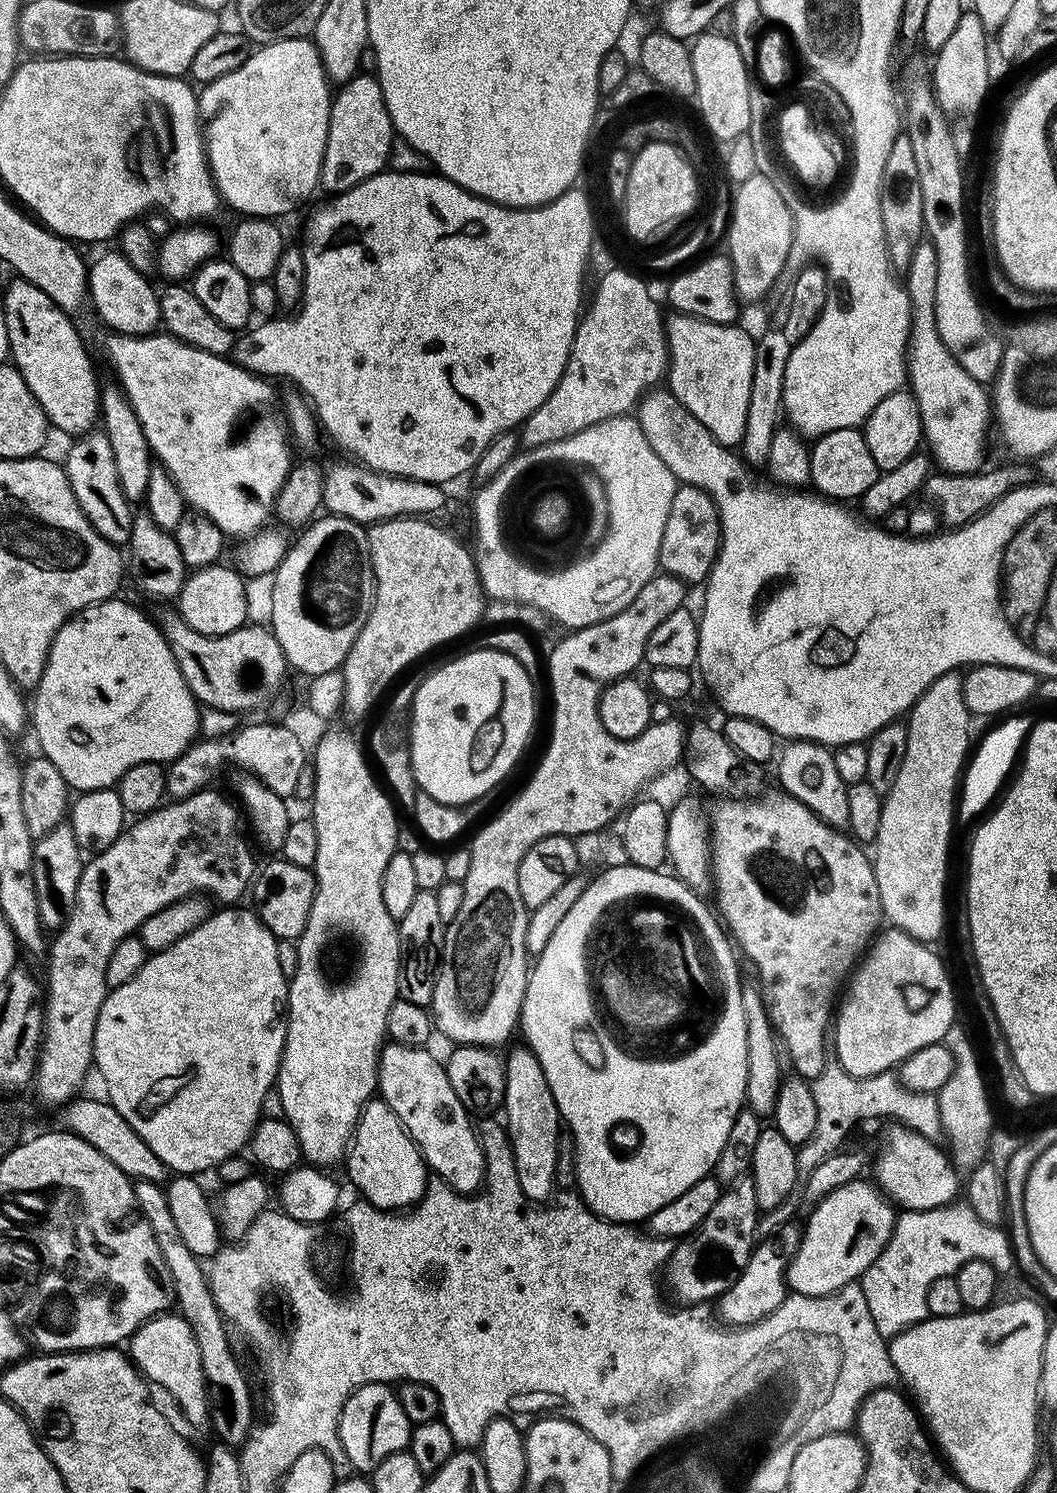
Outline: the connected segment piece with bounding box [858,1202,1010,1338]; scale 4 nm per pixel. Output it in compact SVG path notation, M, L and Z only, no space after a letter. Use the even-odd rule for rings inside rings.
M953 1202L947 1204L945 1208L901 1211L896 1217L892 1236L886 1242L882 1254L874 1258L872 1265L865 1270L858 1281L860 1289L866 1294L866 1306L870 1306L870 1318L878 1334L891 1338L910 1326L929 1319L927 1294L930 1286L933 1286L938 1278L955 1277L956 1271L966 1266L966 1262L975 1260L990 1262L995 1264L997 1276L1007 1277L1008 1264L1010 1268L1010 1236L1002 1229L1003 1227L995 1224L982 1222L982 1218L978 1218L978 1214L974 1214L974 1210L966 1202Z

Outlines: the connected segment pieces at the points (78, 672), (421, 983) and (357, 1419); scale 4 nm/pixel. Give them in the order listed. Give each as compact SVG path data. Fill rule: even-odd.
M121 598L104 600L101 604L91 604L88 608L76 613L71 620L66 621L50 646L50 654L46 658L46 666L42 670L42 678L36 684L34 695L36 701L30 704L31 727L36 727L36 740L40 743L43 759L54 762L69 789L77 793L93 792L99 788L110 788L120 783L122 774L130 770L130 766L138 766L138 762L154 762L167 765L177 760L185 750L201 735L200 712L201 705L193 696L190 686L186 686L186 678L182 678L182 670L178 670L178 662L174 662L174 654L170 654L170 646L166 638L151 619L148 620L132 604L127 604Z
M436 892L414 894L414 902L398 922L400 930L400 969L398 970L398 996L414 1006L428 1008L434 998L436 972L440 968L440 947L444 944L446 915L440 909Z
M367 1384L356 1388L354 1394L346 1398L342 1406L342 1414L338 1418L338 1438L342 1442L342 1450L346 1450L348 1464L360 1471L357 1473L370 1474L379 1466L382 1458L390 1458L390 1454L407 1449L412 1425L406 1418L406 1410L402 1410L402 1402L398 1402L395 1391L388 1384Z

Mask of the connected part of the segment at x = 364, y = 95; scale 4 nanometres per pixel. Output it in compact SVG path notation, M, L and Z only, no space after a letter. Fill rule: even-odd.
M348 90L337 91L332 97L326 150L320 167L319 187L325 188L328 194L342 193L385 171L389 167L388 159L392 156L394 129L383 94L378 90L344 91Z

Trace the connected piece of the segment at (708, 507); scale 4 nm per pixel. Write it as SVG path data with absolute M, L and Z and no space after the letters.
M680 484L670 505L665 529L662 530L659 567L667 575L676 576L685 585L703 585L712 572L720 552L720 515L716 504L700 488Z

